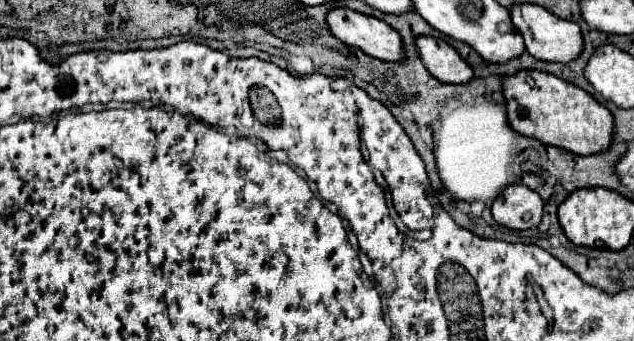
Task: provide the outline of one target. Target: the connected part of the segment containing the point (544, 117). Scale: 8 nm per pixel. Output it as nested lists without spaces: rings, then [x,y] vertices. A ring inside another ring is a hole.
[[[519,70],[511,76],[503,76],[501,88],[507,100],[507,118],[515,132],[581,156],[603,152],[609,146],[613,116],[585,90],[537,70]]]

